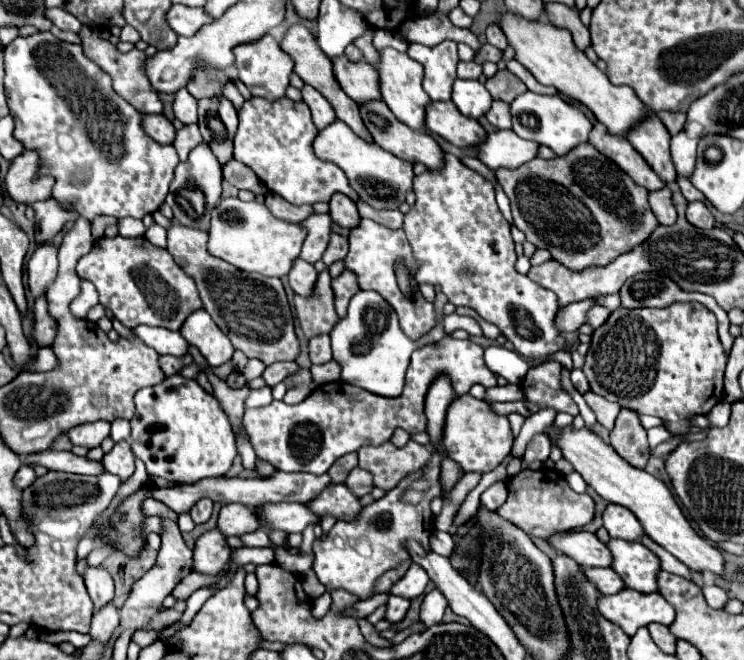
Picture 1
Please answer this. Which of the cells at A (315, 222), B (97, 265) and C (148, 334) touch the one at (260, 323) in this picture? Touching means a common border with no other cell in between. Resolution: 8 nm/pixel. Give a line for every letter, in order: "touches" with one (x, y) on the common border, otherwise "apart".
A: apart
B: touches (187, 274)
C: apart

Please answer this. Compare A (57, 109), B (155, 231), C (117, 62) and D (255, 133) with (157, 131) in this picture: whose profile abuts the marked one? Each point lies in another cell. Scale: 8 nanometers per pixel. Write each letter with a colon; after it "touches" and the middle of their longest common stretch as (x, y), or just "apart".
A: touches (150, 135)
B: apart
C: touches (153, 113)
D: apart

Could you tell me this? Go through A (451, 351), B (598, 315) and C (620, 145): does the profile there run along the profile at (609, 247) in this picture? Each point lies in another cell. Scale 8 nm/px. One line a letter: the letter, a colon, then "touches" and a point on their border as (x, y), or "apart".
A: apart
B: apart
C: touches (618, 166)

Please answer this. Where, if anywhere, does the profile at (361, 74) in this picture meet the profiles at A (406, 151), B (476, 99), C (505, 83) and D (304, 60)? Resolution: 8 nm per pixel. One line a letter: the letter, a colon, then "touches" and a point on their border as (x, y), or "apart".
A: touches (370, 100)
B: apart
C: apart
D: touches (340, 86)

